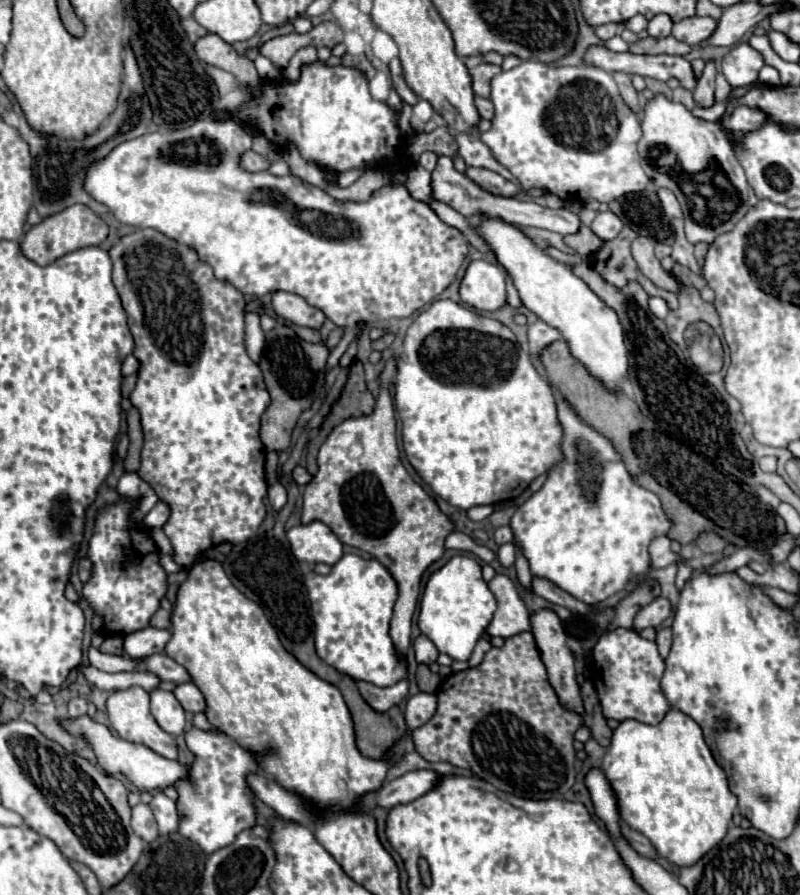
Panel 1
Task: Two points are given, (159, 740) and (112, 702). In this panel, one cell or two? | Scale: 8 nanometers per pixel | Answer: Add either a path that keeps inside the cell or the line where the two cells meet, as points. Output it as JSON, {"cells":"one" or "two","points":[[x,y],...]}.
{"cells":"one","points":[[138,716]]}

